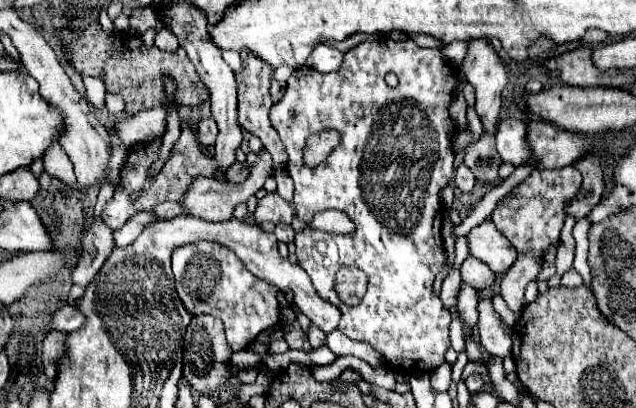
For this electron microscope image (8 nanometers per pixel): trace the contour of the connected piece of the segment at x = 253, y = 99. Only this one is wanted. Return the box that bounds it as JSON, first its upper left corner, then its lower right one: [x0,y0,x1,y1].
[237,58,287,170]

